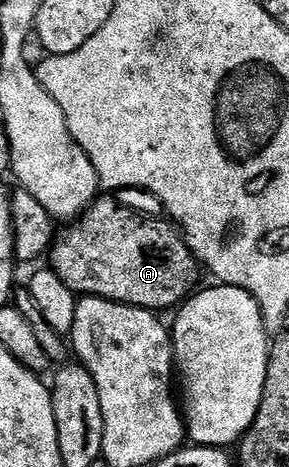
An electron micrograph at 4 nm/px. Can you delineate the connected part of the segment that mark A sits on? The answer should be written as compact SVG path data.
M106 193L94 200L94 203L87 209L86 214L81 216L77 221L71 222L67 231L59 230L54 240L53 247L48 252L49 266L56 273L56 277L60 277L60 281L64 281L64 285L68 285L68 289L72 289L74 294L79 297L95 295L101 299L107 299L113 303L123 303L129 307L142 307L145 311L162 313L165 307L171 309L177 308L199 286L198 270L200 264L198 258L190 251L190 246L186 243L186 236L169 218L161 217L162 219L153 219L150 215L141 215L138 211L133 211L126 203L121 203L121 198L115 197L113 194Z

